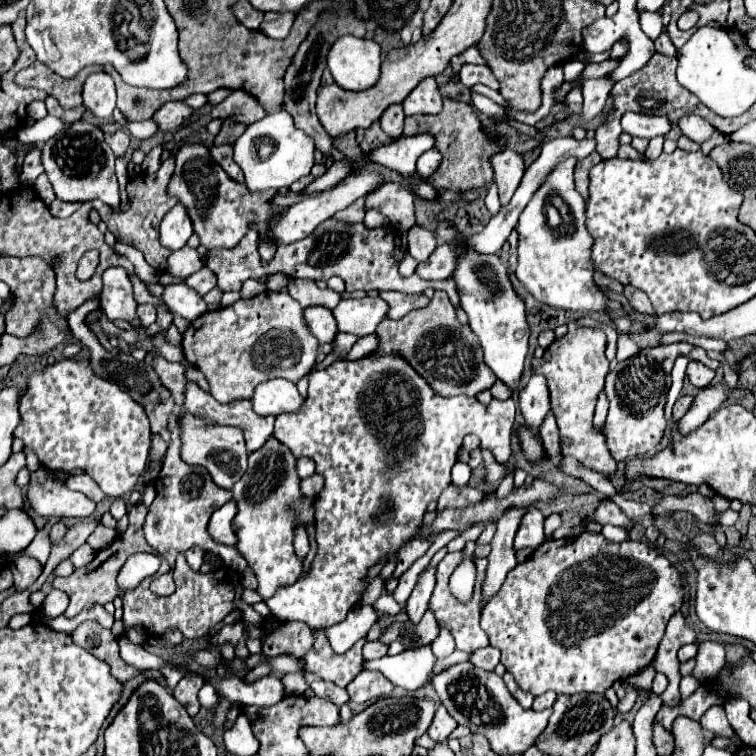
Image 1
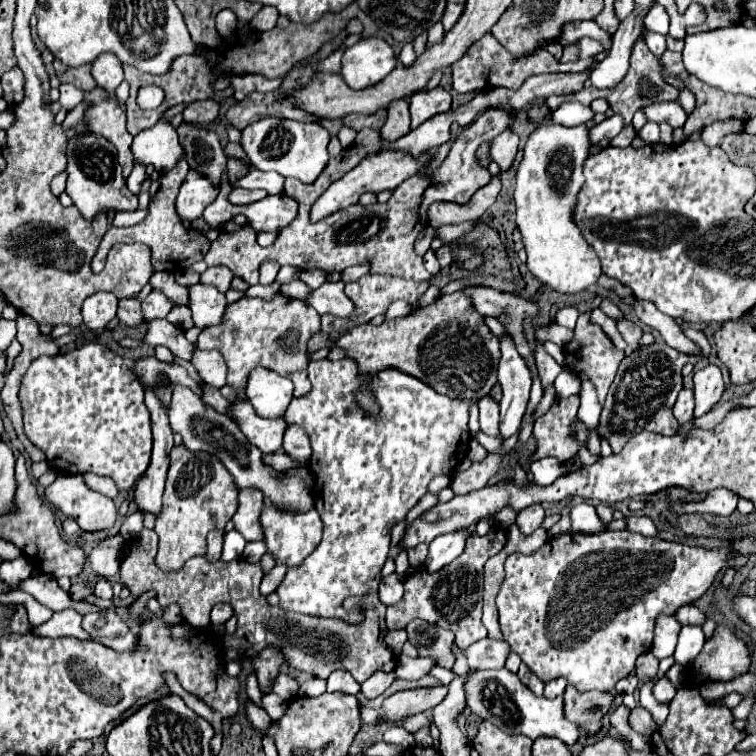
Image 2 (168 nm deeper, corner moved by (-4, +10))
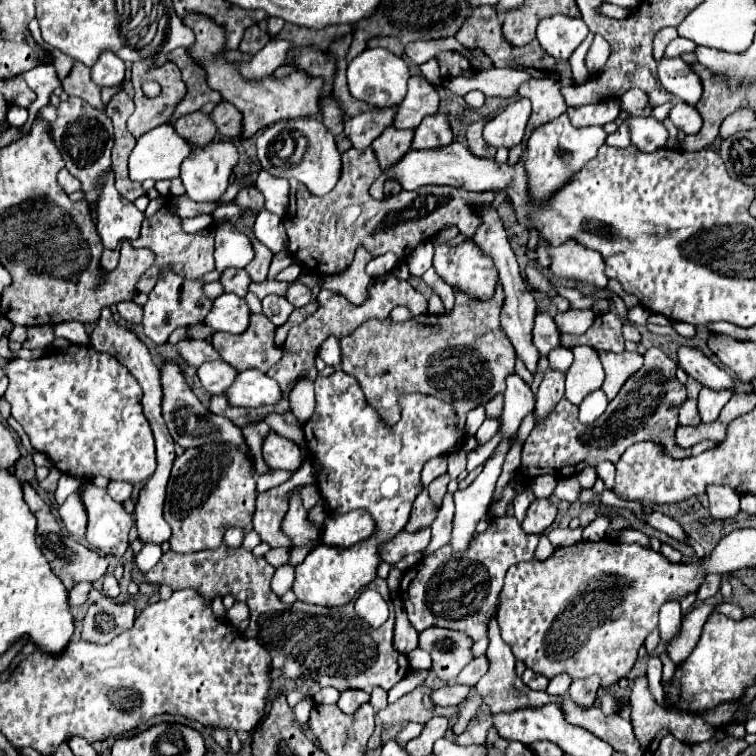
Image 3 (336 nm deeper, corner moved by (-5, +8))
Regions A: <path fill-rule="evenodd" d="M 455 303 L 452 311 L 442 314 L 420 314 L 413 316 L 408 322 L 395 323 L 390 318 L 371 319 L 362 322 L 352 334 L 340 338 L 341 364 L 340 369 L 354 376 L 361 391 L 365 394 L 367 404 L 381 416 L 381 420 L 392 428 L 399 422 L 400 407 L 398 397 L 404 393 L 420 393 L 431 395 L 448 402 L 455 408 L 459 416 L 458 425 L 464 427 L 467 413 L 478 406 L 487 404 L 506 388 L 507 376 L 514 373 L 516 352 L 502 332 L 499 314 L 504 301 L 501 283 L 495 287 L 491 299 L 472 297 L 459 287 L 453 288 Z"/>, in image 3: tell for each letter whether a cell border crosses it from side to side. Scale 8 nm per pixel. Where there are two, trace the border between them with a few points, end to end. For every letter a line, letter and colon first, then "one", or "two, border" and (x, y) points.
A: one

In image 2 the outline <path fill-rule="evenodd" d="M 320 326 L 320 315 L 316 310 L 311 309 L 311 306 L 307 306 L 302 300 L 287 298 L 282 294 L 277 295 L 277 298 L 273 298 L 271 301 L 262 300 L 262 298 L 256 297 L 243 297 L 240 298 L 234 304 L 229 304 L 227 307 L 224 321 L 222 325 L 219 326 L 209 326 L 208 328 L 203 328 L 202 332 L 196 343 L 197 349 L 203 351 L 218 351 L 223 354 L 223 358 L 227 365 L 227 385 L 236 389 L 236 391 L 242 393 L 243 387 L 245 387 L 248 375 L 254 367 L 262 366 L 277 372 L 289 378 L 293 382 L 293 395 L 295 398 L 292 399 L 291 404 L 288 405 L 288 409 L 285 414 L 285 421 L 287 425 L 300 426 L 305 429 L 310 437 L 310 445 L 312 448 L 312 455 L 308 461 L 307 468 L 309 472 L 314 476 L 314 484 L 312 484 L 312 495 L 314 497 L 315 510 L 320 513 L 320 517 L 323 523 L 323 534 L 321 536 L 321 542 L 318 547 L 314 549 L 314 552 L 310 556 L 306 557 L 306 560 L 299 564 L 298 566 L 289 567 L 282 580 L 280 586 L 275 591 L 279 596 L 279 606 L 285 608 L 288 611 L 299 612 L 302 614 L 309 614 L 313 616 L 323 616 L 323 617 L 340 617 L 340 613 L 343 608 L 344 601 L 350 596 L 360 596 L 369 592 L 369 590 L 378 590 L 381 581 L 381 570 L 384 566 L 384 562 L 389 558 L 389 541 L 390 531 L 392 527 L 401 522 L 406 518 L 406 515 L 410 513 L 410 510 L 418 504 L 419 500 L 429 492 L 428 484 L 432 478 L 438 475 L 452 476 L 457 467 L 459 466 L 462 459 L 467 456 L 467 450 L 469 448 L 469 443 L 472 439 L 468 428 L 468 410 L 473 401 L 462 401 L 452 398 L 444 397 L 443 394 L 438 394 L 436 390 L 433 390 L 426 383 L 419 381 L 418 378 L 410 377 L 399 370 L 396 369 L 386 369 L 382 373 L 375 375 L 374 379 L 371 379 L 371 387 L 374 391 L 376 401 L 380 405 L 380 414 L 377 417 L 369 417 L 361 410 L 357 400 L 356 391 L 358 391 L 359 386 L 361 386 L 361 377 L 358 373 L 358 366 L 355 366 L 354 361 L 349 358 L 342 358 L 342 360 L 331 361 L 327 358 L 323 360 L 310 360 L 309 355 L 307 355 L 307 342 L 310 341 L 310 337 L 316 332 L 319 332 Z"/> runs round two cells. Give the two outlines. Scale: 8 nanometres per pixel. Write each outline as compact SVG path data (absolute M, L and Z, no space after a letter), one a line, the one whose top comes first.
M282 294L271 301L256 297L243 297L227 307L224 321L219 326L203 328L196 343L197 349L218 351L227 365L227 385L242 393L248 375L254 367L262 366L289 378L293 382L293 395L303 398L312 390L309 380L307 342L319 332L320 315L302 300Z
M327 358L323 360L314 361L311 360L308 368L309 380L312 384L312 390L303 398L293 398L291 404L288 405L288 409L285 414L285 421L287 425L300 426L305 429L310 437L310 445L312 448L312 455L308 461L307 468L309 472L314 476L314 484L312 484L312 495L314 497L315 510L320 513L320 517L323 523L323 534L321 536L321 542L318 547L314 549L314 552L310 556L306 557L306 560L298 566L289 567L282 580L280 586L275 591L279 596L279 606L285 608L288 611L299 612L302 614L309 614L313 616L323 617L340 617L340 613L343 608L344 601L350 596L360 596L369 592L369 590L378 590L381 581L381 570L384 566L384 562L389 558L389 541L390 531L392 527L406 518L406 515L410 513L410 510L418 504L419 500L429 492L428 484L432 478L438 475L452 476L462 459L467 456L467 450L469 443L472 439L468 428L468 410L473 401L462 401L452 398L444 397L443 394L438 394L436 390L433 390L426 383L419 381L418 378L410 377L396 369L386 369L382 373L375 375L374 379L371 379L371 387L374 391L376 401L380 405L380 414L377 417L369 417L361 410L357 400L356 391L361 386L361 377L358 373L358 366L355 366L354 361L349 358L342 358L342 360L331 361Z

